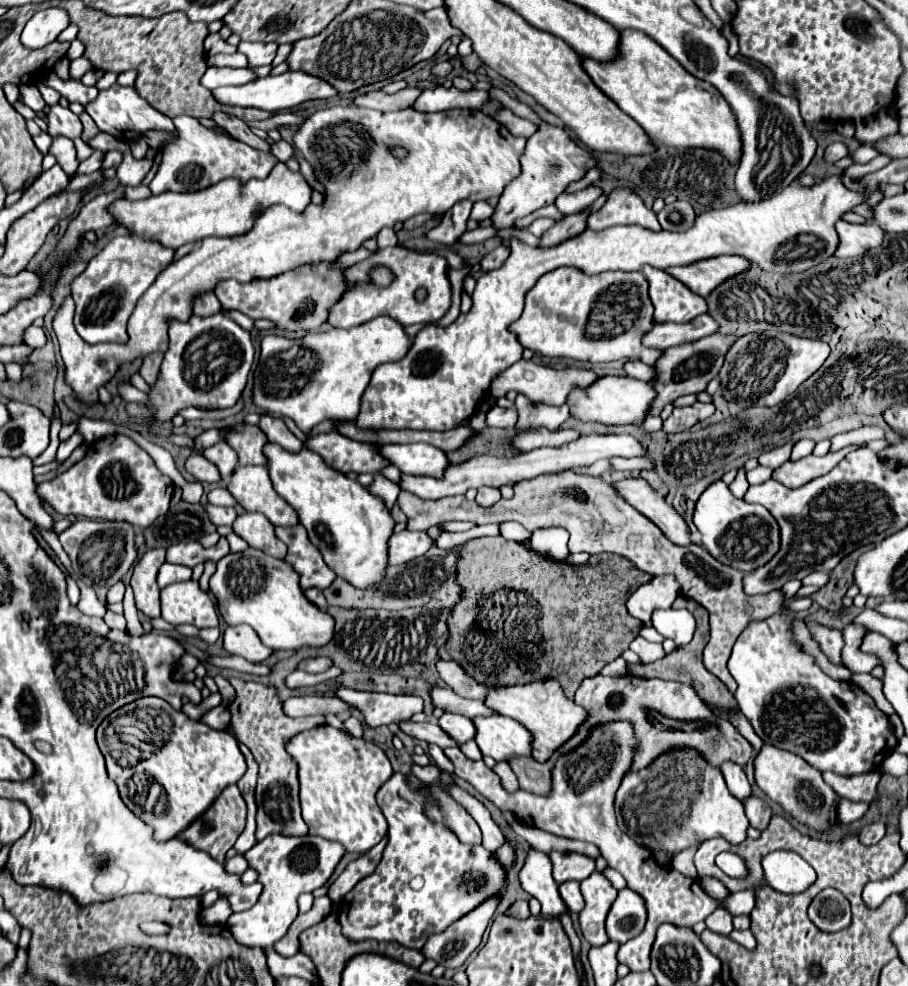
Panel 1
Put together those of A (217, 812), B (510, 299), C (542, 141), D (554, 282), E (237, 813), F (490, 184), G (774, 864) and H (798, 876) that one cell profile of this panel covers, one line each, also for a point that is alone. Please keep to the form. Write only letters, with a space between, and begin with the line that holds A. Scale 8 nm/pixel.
A E
B
C
D
F
G H

